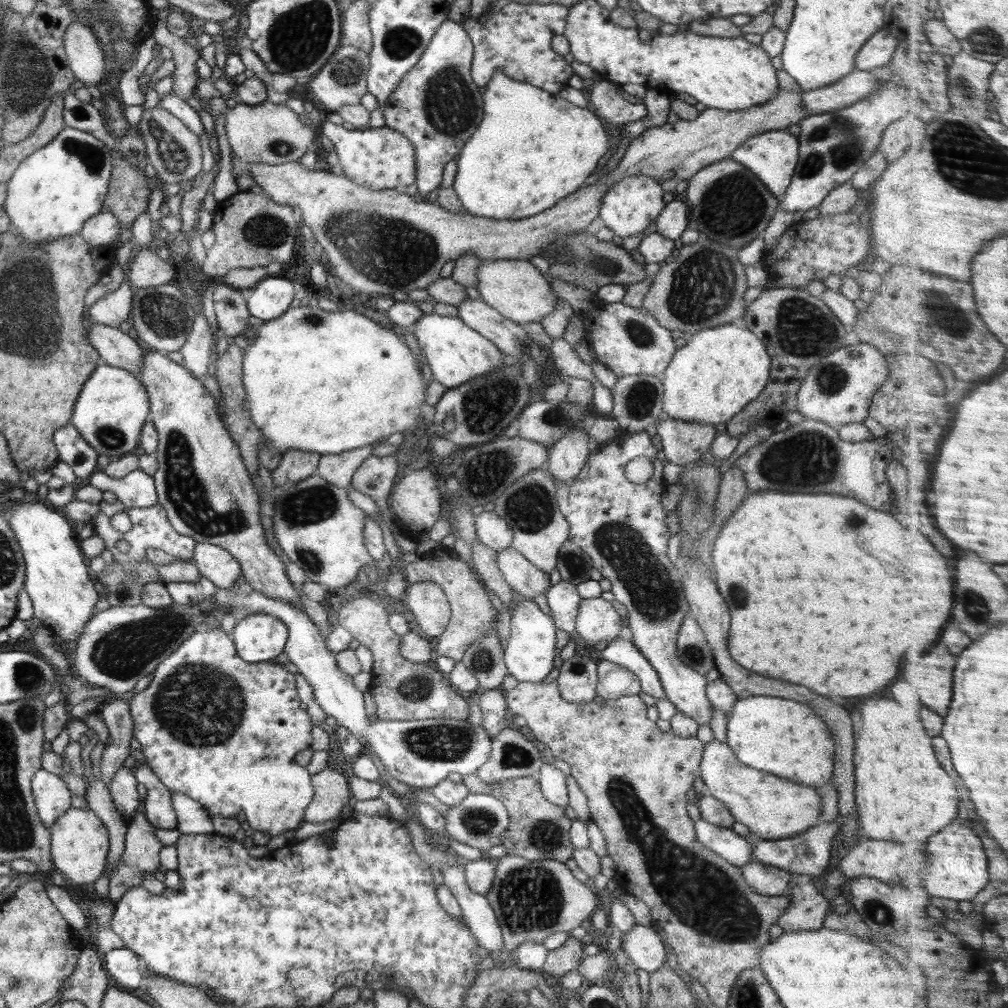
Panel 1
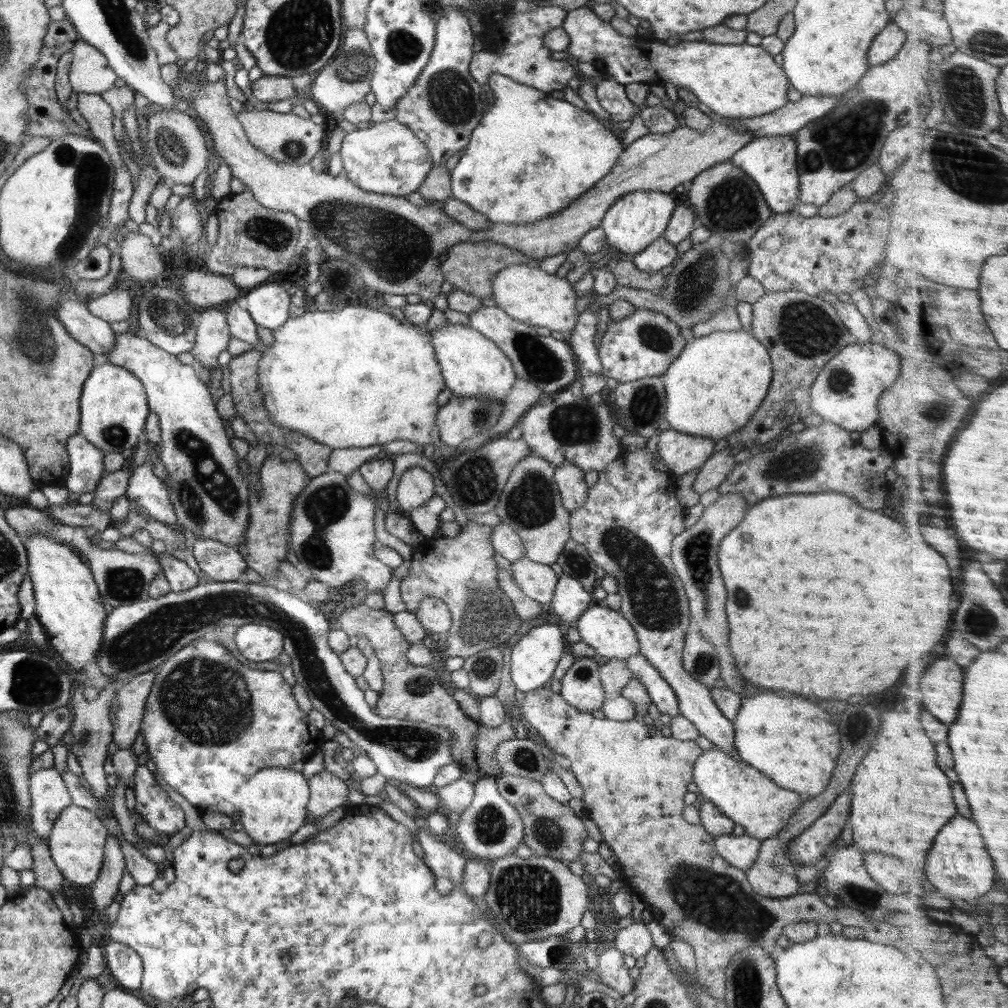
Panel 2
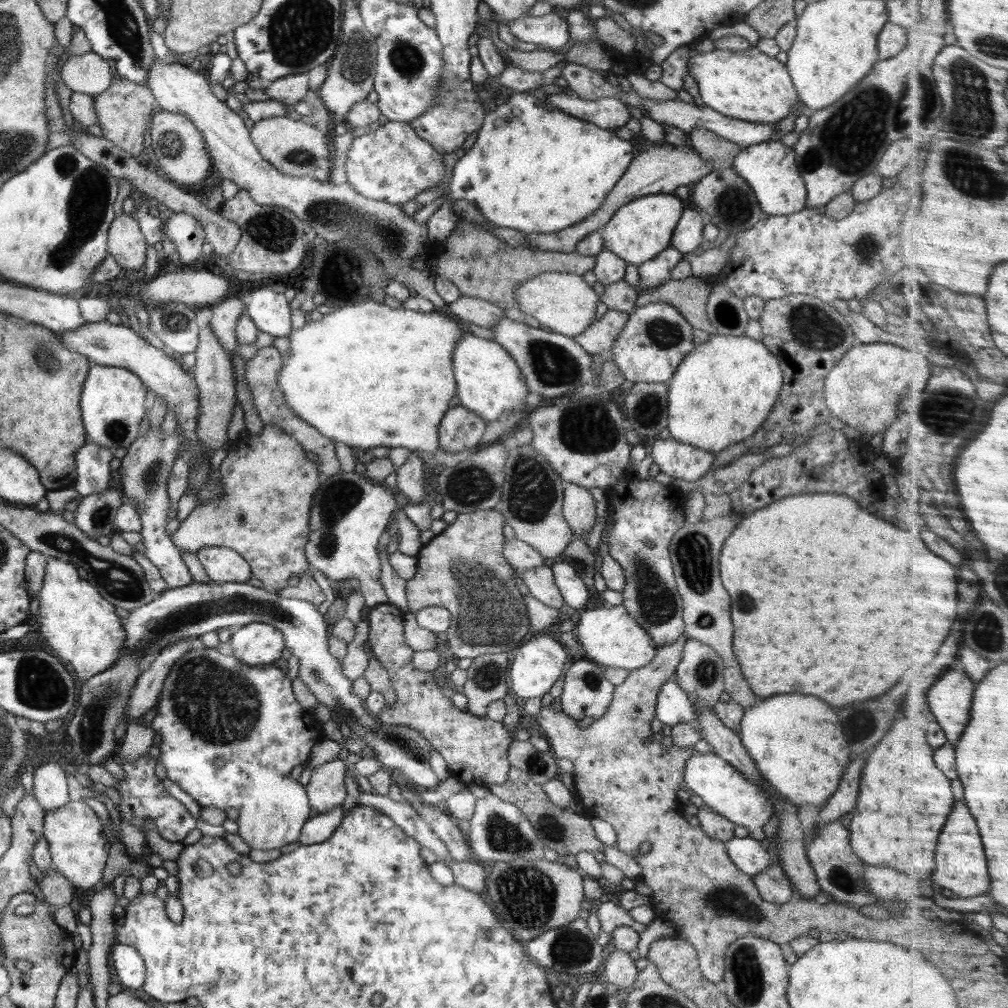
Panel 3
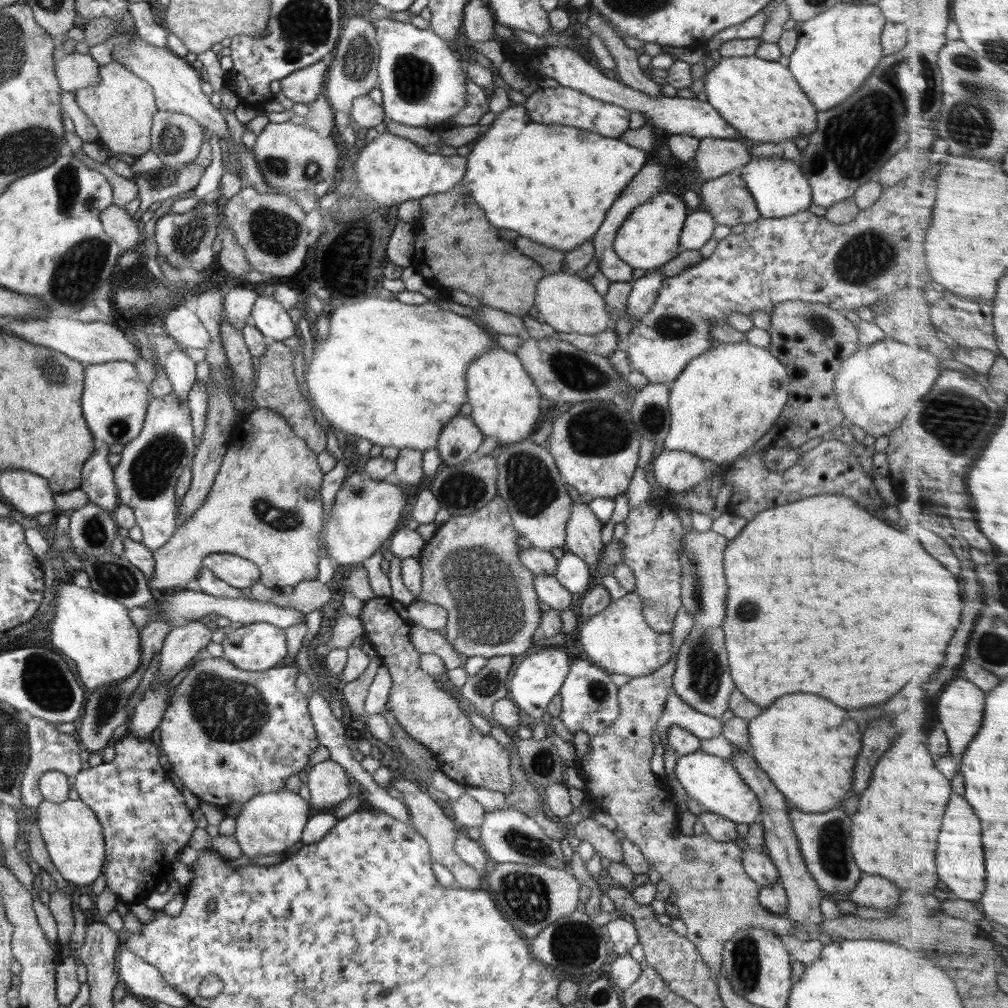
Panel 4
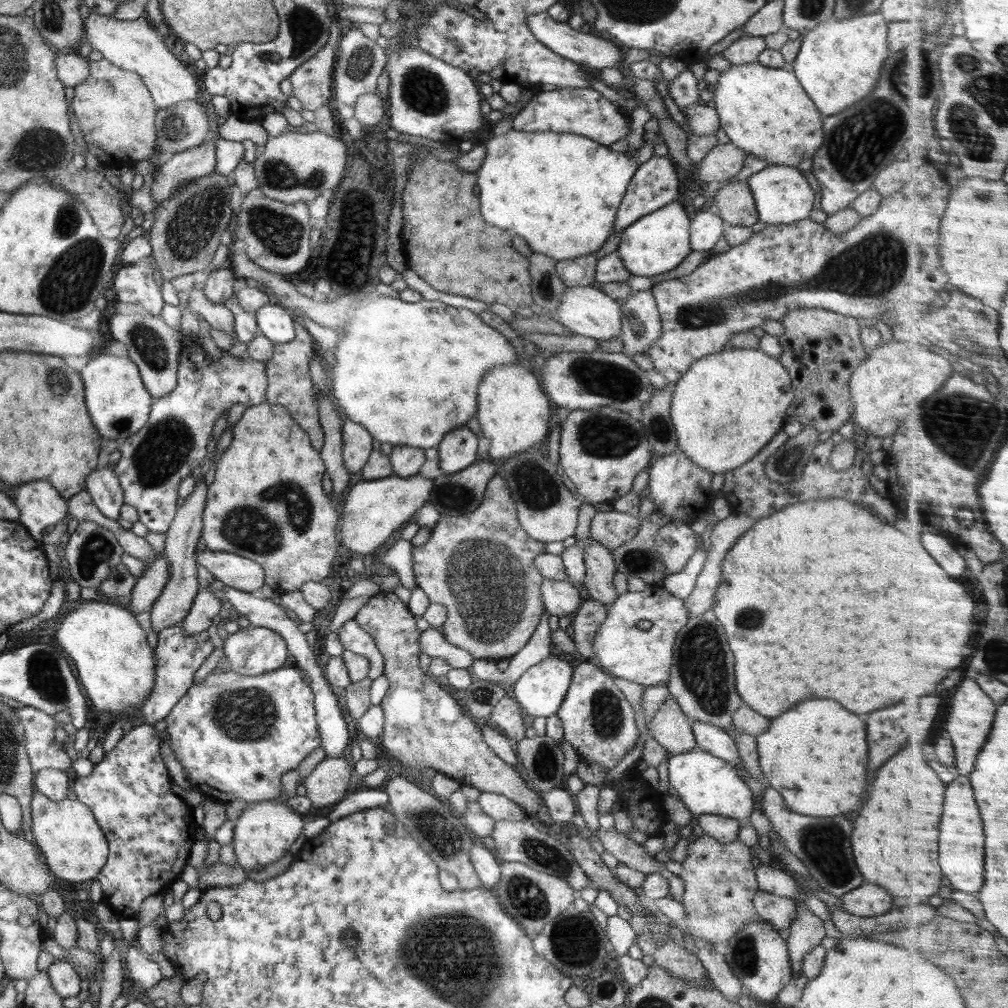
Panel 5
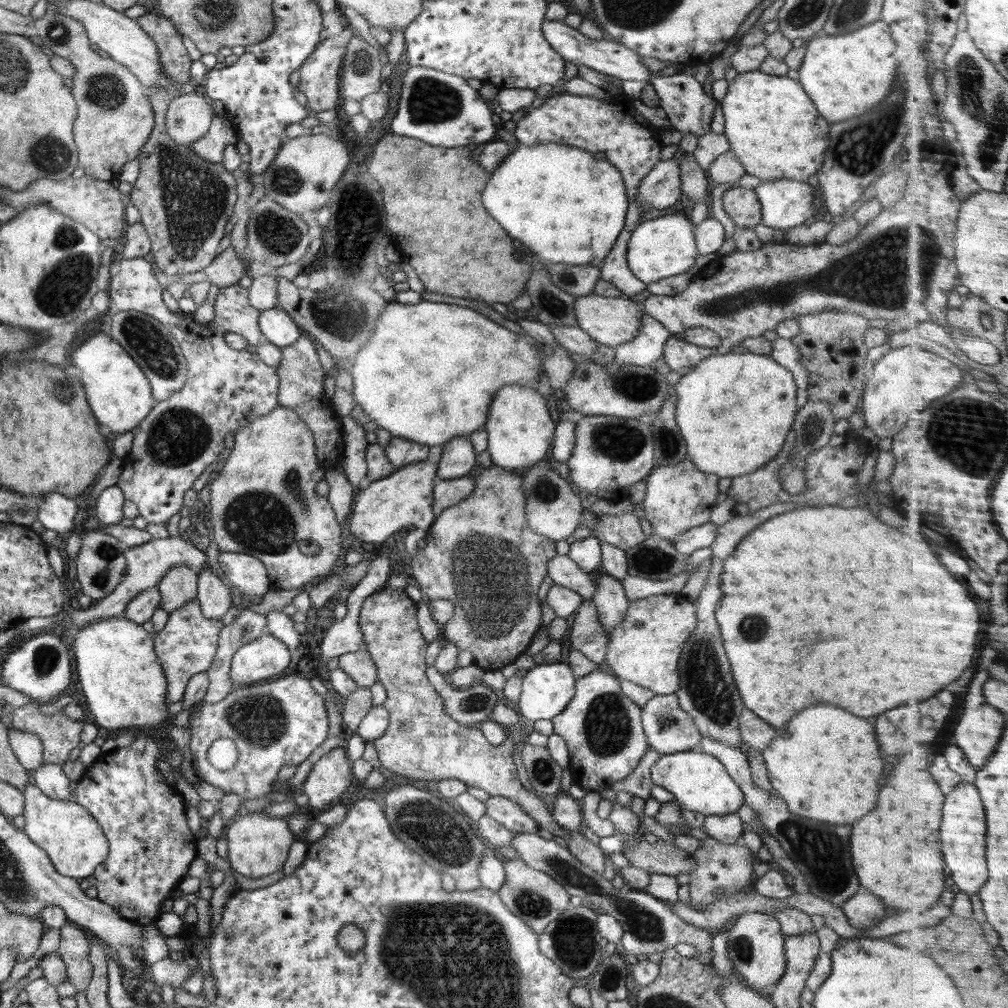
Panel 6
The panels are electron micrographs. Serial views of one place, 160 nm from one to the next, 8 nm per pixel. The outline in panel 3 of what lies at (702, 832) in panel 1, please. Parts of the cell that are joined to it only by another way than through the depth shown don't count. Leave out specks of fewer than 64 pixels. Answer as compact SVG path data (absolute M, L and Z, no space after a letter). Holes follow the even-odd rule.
M750 836L744 838L732 837L726 842L730 860L748 876L756 876L764 872L771 863L769 850L760 840Z

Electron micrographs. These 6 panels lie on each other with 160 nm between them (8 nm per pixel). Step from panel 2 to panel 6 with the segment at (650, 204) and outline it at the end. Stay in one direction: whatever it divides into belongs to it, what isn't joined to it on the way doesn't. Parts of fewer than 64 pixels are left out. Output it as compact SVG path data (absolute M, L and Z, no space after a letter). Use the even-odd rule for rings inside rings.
M679 212L640 223L627 244L627 263L632 274L644 284L686 273L699 256L695 243L695 225Z

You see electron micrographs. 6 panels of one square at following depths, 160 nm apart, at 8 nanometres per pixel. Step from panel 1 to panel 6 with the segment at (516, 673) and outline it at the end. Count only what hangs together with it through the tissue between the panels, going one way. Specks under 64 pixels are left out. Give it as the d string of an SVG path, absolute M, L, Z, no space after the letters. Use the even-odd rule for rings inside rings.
M540 663L526 673L522 682L522 693L516 704L519 714L528 720L551 720L573 699L575 690L574 676L568 663Z

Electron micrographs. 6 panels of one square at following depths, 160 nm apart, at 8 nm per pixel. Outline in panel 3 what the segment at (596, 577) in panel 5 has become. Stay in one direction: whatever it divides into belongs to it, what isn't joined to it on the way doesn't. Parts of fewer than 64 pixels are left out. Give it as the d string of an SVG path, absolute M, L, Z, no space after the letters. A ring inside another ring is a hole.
M573 482L564 483L562 514L574 538L587 539L596 520L595 500L589 490Z

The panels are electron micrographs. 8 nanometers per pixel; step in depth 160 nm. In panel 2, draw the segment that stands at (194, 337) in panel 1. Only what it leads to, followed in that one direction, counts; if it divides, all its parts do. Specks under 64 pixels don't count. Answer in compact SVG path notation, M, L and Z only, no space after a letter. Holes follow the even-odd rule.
M209 308L200 314L196 342L190 352L196 358L196 362L210 372L220 367L218 355L227 350L230 337L225 312Z

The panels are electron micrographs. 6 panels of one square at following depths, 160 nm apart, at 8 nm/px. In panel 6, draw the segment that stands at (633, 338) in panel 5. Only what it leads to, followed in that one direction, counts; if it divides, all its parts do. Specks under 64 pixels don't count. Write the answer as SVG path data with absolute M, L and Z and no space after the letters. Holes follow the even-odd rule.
M641 310L641 319L643 325L636 339L615 348L615 360L620 366L652 366L658 359L662 359L664 344L670 332L644 310Z

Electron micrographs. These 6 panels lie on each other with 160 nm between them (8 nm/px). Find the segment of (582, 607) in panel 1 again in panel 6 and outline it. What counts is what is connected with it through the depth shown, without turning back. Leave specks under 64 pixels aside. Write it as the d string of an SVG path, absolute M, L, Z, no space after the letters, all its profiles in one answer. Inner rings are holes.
M681 593L655 594L630 600L626 617L608 634L605 662L618 680L634 682L655 695L675 694L680 689L678 663L682 647L696 628L696 607Z

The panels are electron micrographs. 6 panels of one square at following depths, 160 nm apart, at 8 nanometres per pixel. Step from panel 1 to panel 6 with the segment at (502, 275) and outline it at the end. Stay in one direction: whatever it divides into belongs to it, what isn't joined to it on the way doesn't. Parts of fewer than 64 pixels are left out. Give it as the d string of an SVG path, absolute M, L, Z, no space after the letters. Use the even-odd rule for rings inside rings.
M593 292L586 296L576 297L574 306L579 327L584 329L599 346L620 347L628 341L636 339L641 326L642 304L631 301L624 296L620 298L610 296L600 296Z

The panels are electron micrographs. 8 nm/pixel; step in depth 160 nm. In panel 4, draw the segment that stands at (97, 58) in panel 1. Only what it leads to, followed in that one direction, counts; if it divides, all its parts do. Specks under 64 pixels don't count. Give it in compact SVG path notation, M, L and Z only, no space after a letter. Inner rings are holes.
M59 54L55 62L55 76L61 91L76 92L80 88L94 88L100 84L100 66L90 54Z

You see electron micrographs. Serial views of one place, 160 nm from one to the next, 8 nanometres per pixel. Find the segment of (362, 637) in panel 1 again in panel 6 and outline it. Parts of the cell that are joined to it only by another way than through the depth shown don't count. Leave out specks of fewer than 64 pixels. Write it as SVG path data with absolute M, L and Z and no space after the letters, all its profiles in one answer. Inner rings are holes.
M381 588L374 592L372 595L368 596L366 600L364 600L363 605L361 607L360 613L359 613L359 622L358 625L360 625L360 631L362 631L362 636L365 642L365 650L369 652L369 655L371 656L371 659L374 661L374 664L377 668L377 682L382 684L384 686L384 689L387 693L386 701L383 704L383 707L386 708L386 710L389 712L389 725L386 729L386 732L380 737L377 738L375 741L372 741L372 744L374 745L374 748L376 749L376 752L378 753L378 758L380 762L382 763L382 766L384 768L387 768L388 770L392 771L395 775L399 775L401 779L403 780L433 780L433 781L439 781L439 780L446 780L450 778L455 778L456 780L461 780L464 782L464 784L467 784L467 786L475 786L476 788L481 788L482 790L485 790L488 792L491 796L504 796L508 800L511 800L512 802L515 802L518 804L518 806L530 816L536 822L536 825L546 831L550 831L553 836L560 836L560 838L564 838L565 841L567 841L568 850L580 861L583 862L588 868L591 868L592 870L595 870L597 873L602 874L605 870L605 854L602 852L602 849L589 841L582 833L581 831L574 831L570 832L558 825L556 821L554 821L553 813L550 810L550 803L548 799L544 798L543 796L528 791L522 783L520 783L520 780L518 779L516 775L516 766L514 764L514 759L512 757L512 754L514 754L514 741L512 738L510 738L507 735L507 739L504 740L503 743L500 745L494 746L492 745L484 735L482 735L482 731L480 730L479 726L462 726L461 724L458 724L446 711L444 711L444 705L442 701L442 697L439 696L438 692L434 689L434 686L428 681L428 678L425 674L427 669L427 664L425 661L425 654L426 654L426 648L429 645L429 643L424 640L423 634L420 632L419 625L416 618L416 603L412 602L412 599L407 595L407 593L404 590L382 590ZM404 782L388 792L381 805L394 836L418 852L422 860L434 870L452 876L456 890L472 891L481 887L478 869L488 848L482 844L479 834L470 828L471 821L467 821L468 818L462 812L458 814L459 810L452 801Z

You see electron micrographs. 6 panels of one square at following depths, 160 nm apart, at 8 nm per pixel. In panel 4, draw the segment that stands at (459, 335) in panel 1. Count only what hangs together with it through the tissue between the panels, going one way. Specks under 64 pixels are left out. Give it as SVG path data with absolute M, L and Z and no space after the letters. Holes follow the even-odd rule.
M498 345L485 350L471 366L466 374L467 402L472 406L471 418L485 437L495 438L501 447L516 444L535 432L536 422L540 418L541 394L530 375L523 367L516 354L510 353Z

